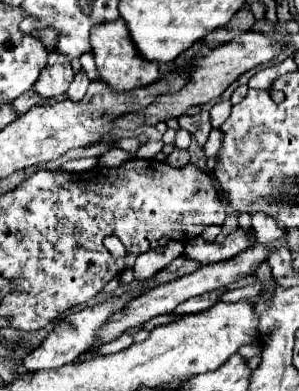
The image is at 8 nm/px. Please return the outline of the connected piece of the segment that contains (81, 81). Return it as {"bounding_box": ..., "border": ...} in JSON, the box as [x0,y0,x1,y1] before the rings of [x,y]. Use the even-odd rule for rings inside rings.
{"bounding_box":[67,69,89,101],"border":[[[81,69],[81,71],[73,77],[73,81],[71,81],[69,91],[67,91],[67,97],[69,97],[69,99],[73,99],[73,101],[79,101],[79,99],[85,95],[87,85],[89,85],[89,79],[87,79],[85,71]]]}

